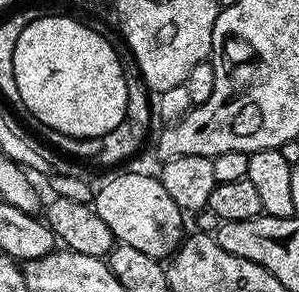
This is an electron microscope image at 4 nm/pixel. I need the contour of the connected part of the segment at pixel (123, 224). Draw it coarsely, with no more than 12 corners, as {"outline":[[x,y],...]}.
{"outline":[[121,173],[93,206],[120,244],[157,260],[184,212],[154,174]]}

